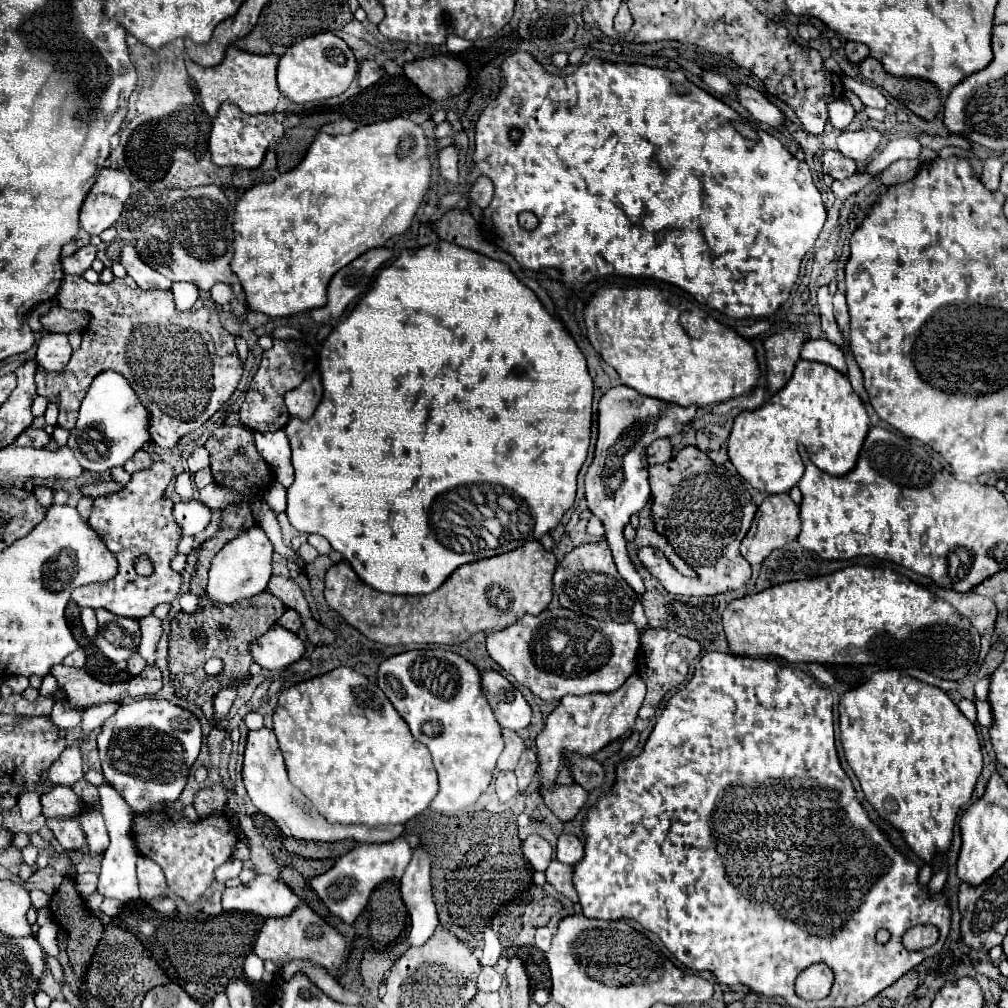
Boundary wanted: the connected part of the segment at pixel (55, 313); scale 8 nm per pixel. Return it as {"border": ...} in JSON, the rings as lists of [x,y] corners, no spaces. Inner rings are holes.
{"border":[[[54,305],[48,313],[40,317],[40,323],[46,333],[70,333],[70,331],[84,331],[90,323],[88,313],[68,311],[60,305]]]}

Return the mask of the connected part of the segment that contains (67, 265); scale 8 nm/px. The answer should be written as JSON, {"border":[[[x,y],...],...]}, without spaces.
{"border":[[[86,245],[82,249],[78,249],[72,257],[62,259],[62,267],[64,273],[68,275],[82,275],[86,269],[92,267],[92,261],[96,259],[96,247],[94,245]]]}

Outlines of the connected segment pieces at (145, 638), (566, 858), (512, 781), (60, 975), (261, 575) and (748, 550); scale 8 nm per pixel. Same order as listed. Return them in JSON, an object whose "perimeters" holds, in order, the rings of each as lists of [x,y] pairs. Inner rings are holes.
{"perimeters":[[[[154,615],[139,620],[141,641],[138,653],[147,660],[147,665],[156,662],[156,646],[163,634],[162,621]]],[[[560,835],[558,845],[556,845],[556,853],[558,853],[558,861],[562,861],[566,865],[574,865],[584,855],[582,843],[574,835]]],[[[506,771],[506,773],[498,775],[496,791],[498,791],[498,795],[500,795],[502,801],[508,801],[508,799],[512,799],[518,793],[518,789],[516,789],[516,777],[514,777],[512,771]]],[[[46,957],[46,965],[50,967],[50,973],[52,973],[52,977],[56,979],[56,983],[64,985],[64,969],[62,969],[62,965],[56,961],[56,957]]],[[[254,525],[250,529],[244,529],[238,533],[238,537],[230,539],[212,559],[210,571],[208,571],[208,587],[206,593],[218,601],[218,603],[234,603],[246,597],[254,597],[262,593],[268,585],[268,579],[272,577],[272,541],[264,533],[260,525]]],[[[788,493],[780,495],[768,495],[762,505],[758,507],[756,517],[756,531],[748,531],[742,539],[740,553],[750,565],[760,565],[774,549],[780,549],[784,543],[790,543],[800,533],[800,517],[798,517],[798,505],[790,499]]]]}

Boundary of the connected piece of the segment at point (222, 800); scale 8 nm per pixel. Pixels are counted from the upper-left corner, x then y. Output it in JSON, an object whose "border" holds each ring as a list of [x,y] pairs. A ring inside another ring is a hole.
{"border":[[[222,785],[200,789],[194,797],[194,809],[200,817],[206,817],[216,811],[224,811],[224,805],[226,805],[226,791]]]}

